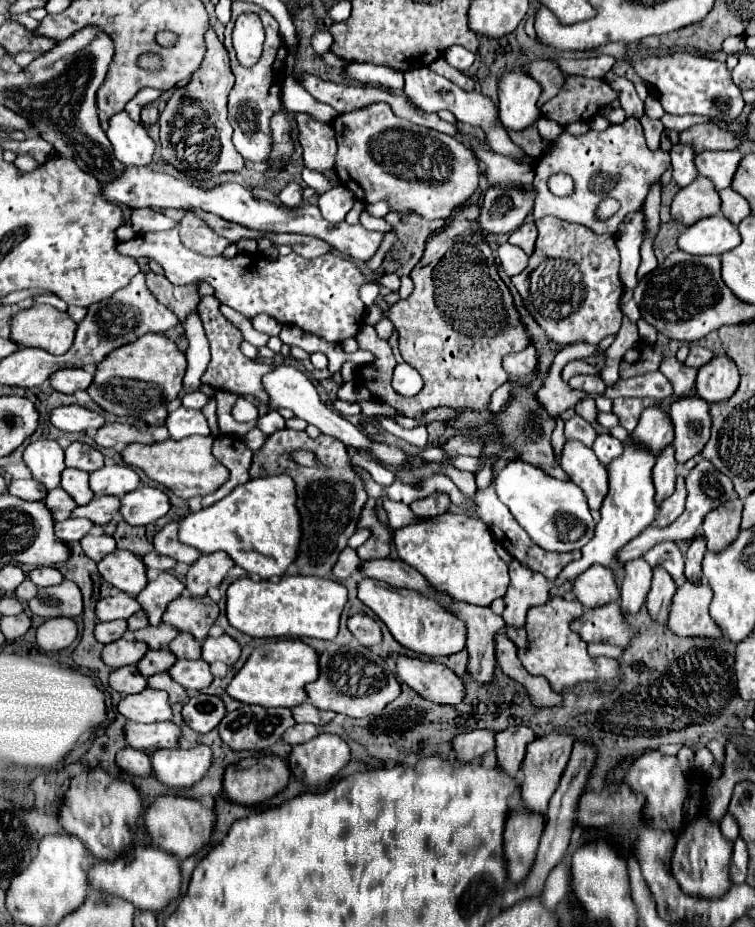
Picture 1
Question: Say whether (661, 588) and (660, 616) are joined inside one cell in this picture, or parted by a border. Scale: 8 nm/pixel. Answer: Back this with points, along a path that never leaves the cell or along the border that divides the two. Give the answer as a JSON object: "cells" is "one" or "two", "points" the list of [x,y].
{"cells":"one","points":[[665,603]]}

